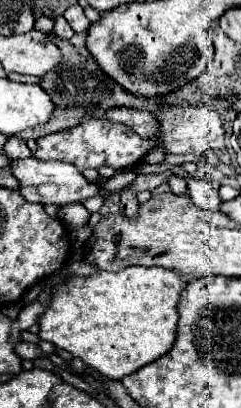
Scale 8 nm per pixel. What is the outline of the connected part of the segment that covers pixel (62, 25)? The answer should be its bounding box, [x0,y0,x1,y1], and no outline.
[53,17,75,39]

